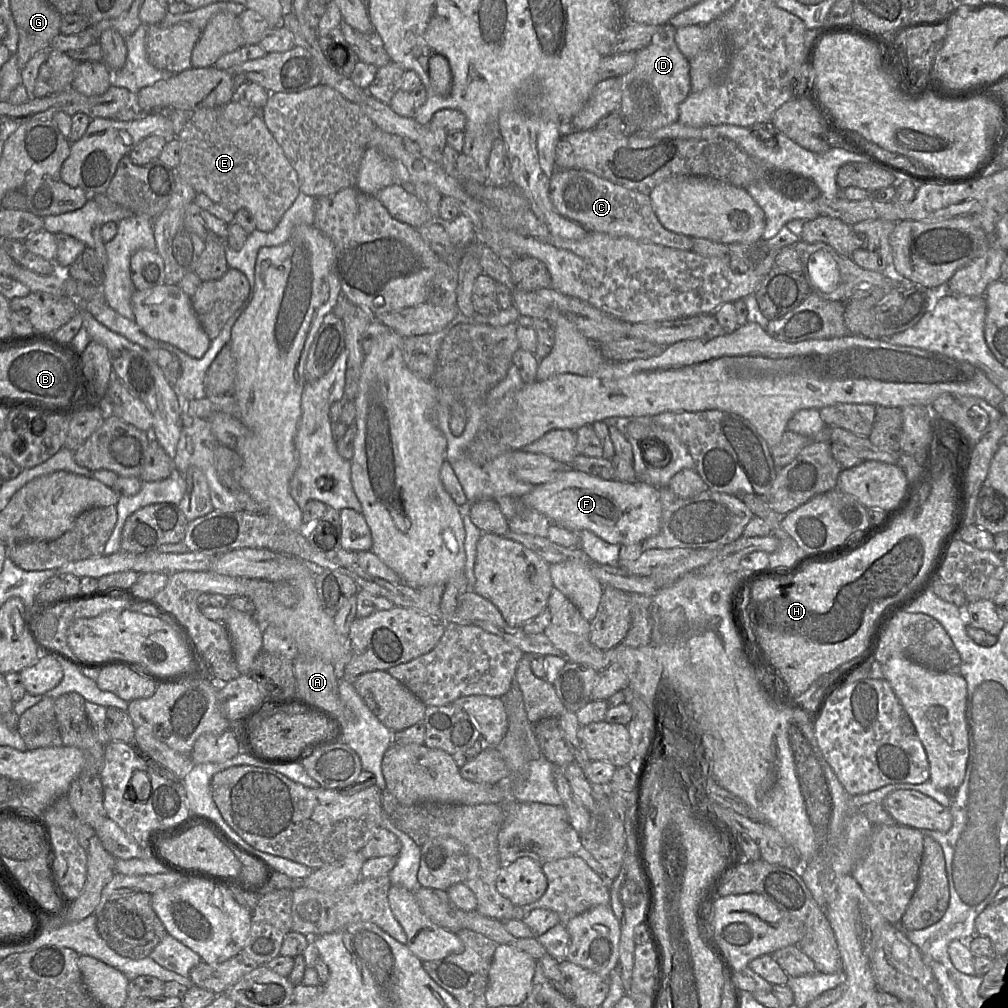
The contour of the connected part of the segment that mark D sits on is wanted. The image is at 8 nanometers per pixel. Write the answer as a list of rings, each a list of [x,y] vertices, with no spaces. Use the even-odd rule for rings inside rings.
[[[670,23],[659,26],[650,44],[635,52],[635,64],[632,70],[622,76],[622,101],[617,113],[625,121],[634,123],[639,132],[654,131],[677,122],[679,107],[691,92],[689,62],[674,41],[675,31]]]

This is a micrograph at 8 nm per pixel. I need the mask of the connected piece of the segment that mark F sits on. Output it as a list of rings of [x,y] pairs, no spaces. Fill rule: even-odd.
[[[569,469],[554,481],[535,487],[521,499],[553,524],[575,533],[588,530],[607,543],[624,546],[655,536],[660,531],[662,506],[659,489],[639,481],[607,481]]]

